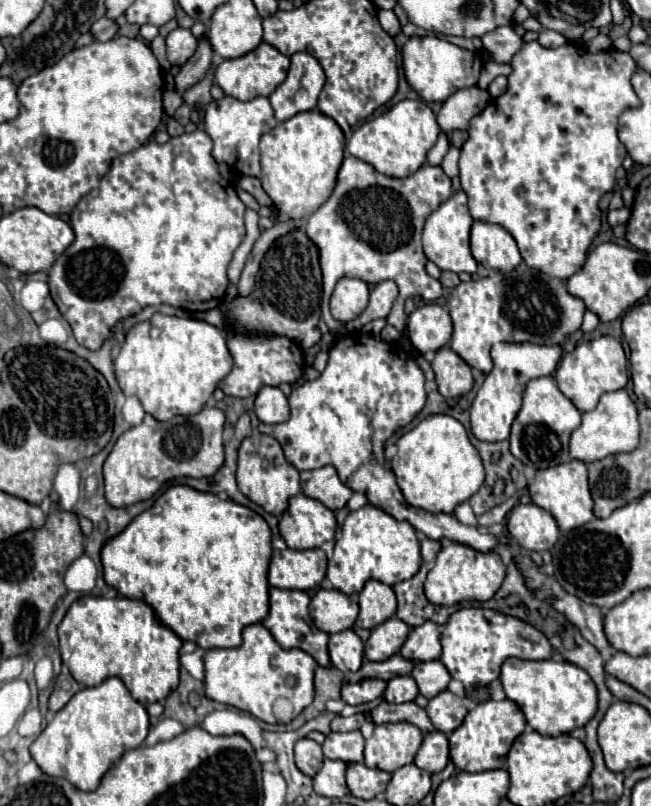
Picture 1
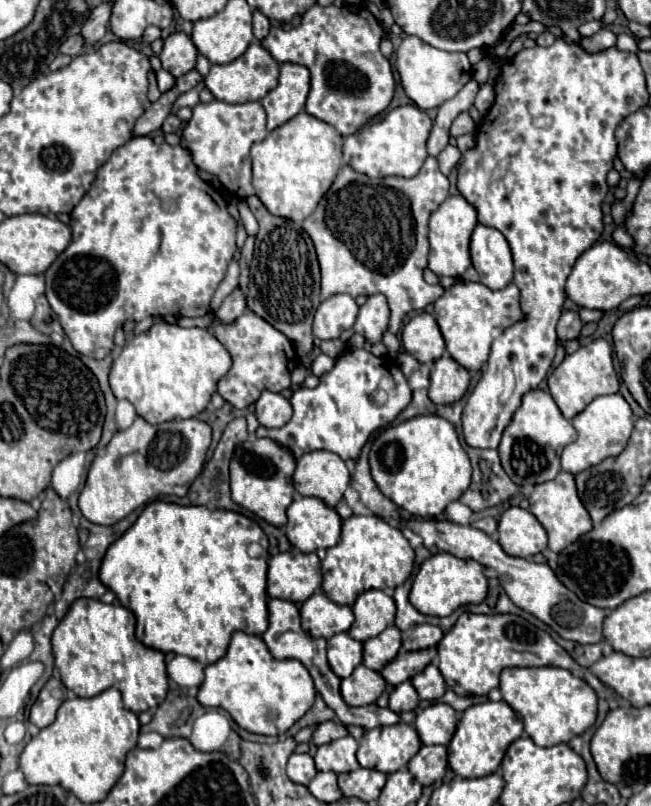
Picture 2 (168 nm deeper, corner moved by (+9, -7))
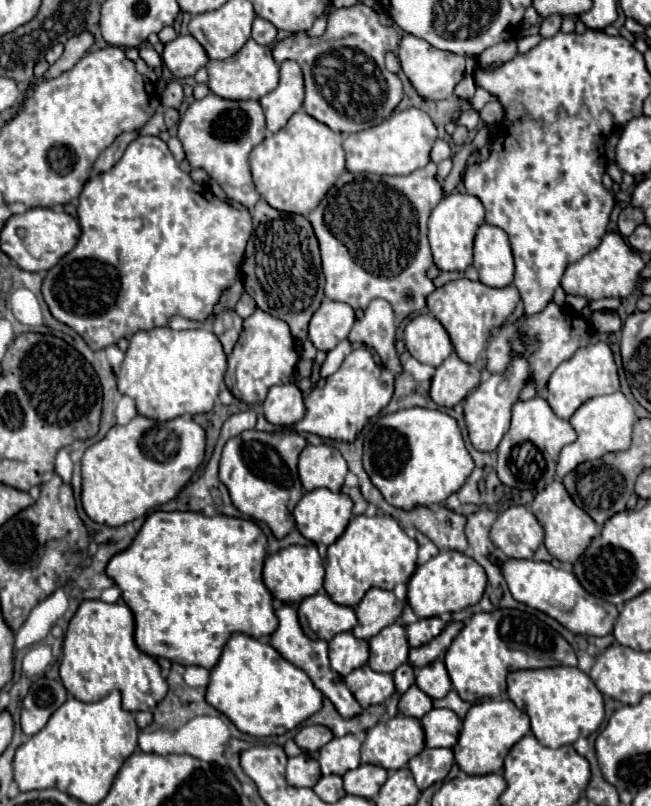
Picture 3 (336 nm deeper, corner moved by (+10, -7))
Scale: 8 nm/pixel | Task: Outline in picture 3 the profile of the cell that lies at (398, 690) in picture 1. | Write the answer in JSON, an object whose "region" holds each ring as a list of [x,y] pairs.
{"region":[[[412,684],[400,698],[398,702],[398,710],[404,716],[412,716],[412,718],[422,718],[428,710],[432,708],[432,698],[426,696],[416,684]]]}

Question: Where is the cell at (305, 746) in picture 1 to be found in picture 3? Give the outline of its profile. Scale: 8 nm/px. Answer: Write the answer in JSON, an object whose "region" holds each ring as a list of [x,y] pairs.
{"region":[[[302,752],[296,758],[288,758],[286,780],[288,780],[290,786],[298,786],[298,788],[308,786],[308,788],[312,788],[320,780],[320,776],[322,776],[320,766],[310,754]]]}

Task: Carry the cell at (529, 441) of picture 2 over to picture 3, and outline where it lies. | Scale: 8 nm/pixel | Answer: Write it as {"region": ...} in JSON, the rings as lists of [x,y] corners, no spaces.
{"region":[[[534,396],[530,400],[516,402],[512,408],[510,430],[504,434],[498,446],[498,464],[496,464],[498,478],[506,486],[518,488],[520,492],[528,490],[540,492],[554,480],[554,470],[560,450],[574,440],[576,432],[570,426],[570,422],[558,418],[544,398]]]}

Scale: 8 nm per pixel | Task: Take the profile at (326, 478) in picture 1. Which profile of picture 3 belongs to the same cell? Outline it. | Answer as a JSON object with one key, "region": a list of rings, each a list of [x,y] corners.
{"region":[[[308,444],[300,454],[298,476],[306,492],[312,492],[316,488],[340,492],[346,474],[348,474],[346,460],[334,446]]]}

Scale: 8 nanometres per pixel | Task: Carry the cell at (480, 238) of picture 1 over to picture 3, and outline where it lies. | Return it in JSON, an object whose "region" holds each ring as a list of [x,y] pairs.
{"region":[[[482,224],[474,238],[474,268],[480,272],[480,282],[492,288],[512,284],[514,260],[508,234],[492,224]]]}

